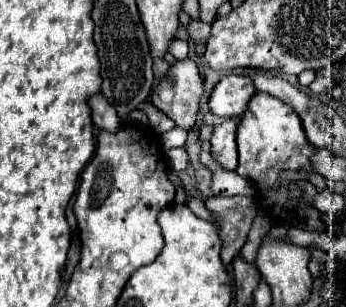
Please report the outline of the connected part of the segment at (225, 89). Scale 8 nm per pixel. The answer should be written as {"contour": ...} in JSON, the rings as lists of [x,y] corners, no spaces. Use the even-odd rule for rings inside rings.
{"contour":[[[243,74],[223,76],[209,98],[209,108],[213,114],[223,118],[241,116],[247,110],[255,92],[257,90],[251,76]]]}

